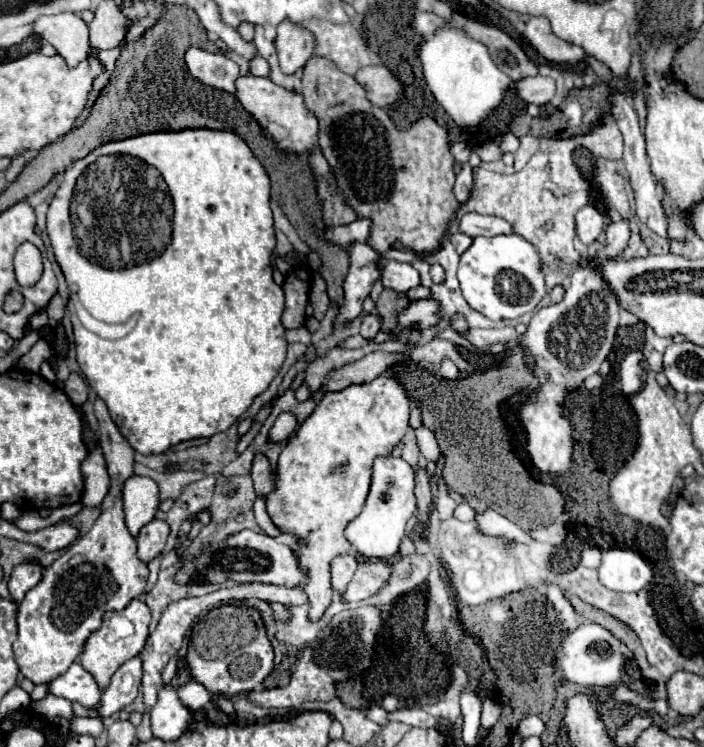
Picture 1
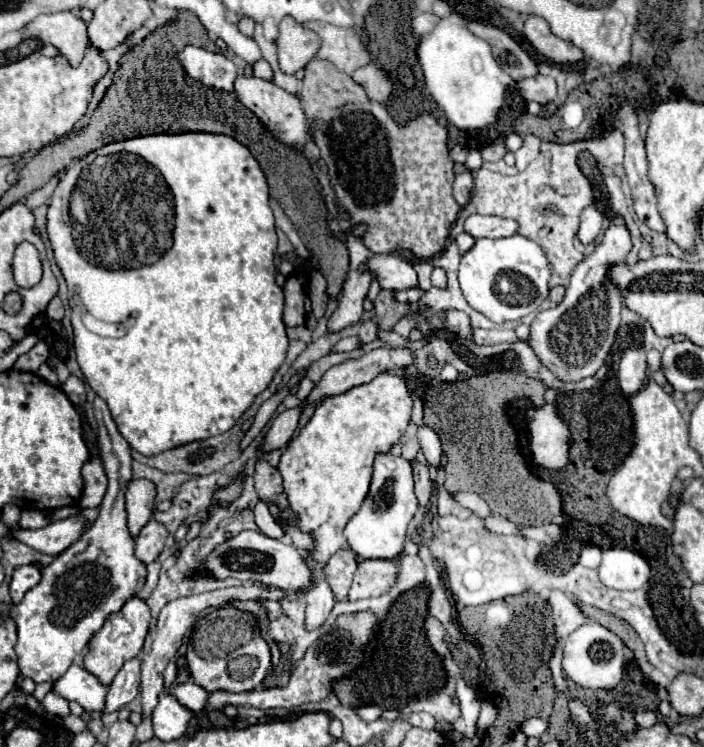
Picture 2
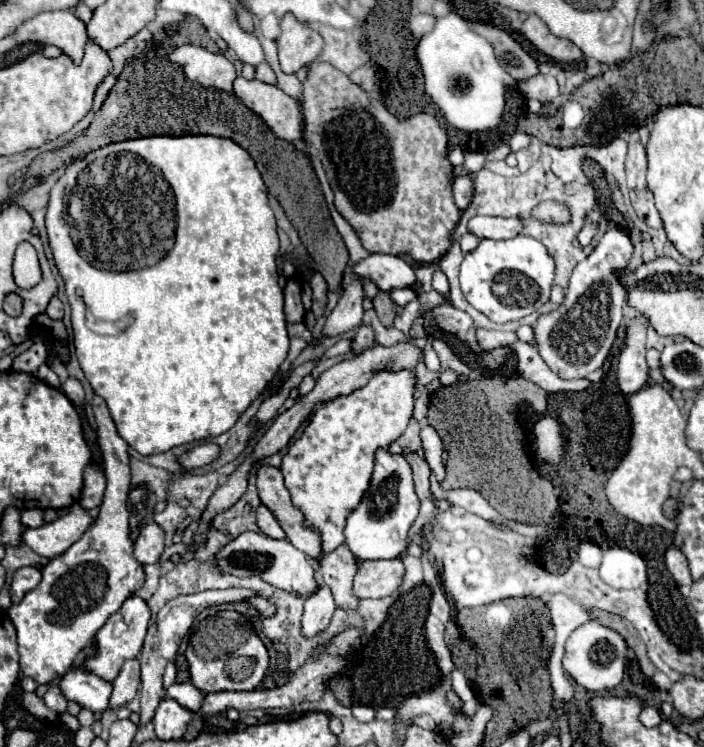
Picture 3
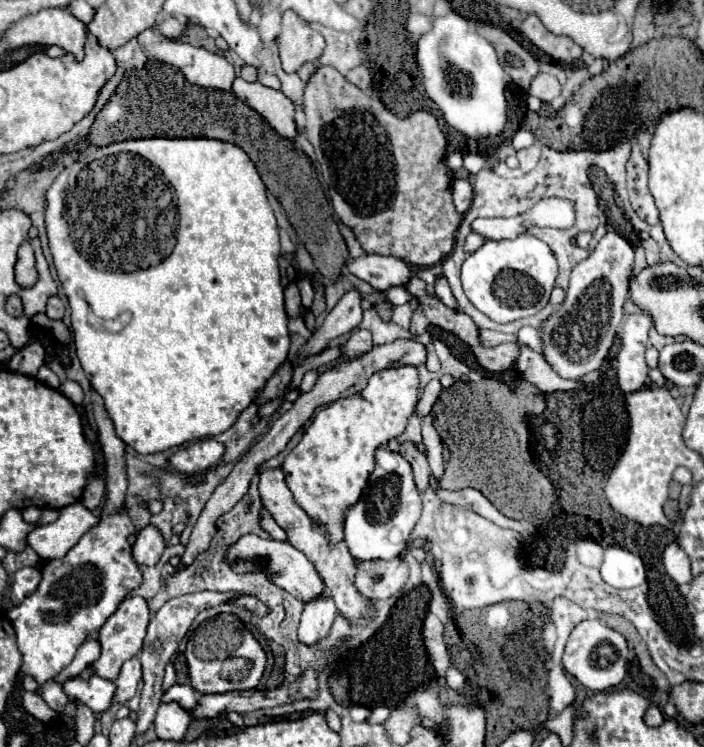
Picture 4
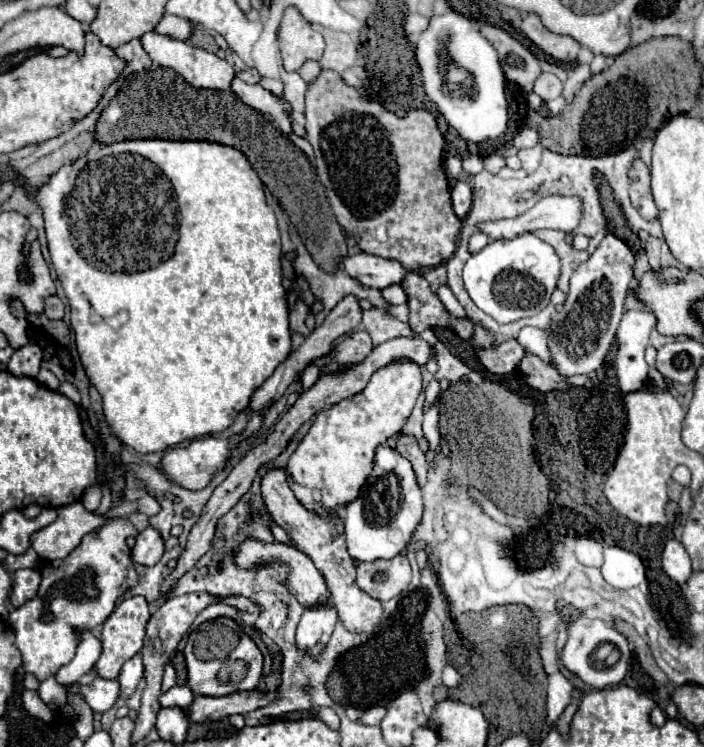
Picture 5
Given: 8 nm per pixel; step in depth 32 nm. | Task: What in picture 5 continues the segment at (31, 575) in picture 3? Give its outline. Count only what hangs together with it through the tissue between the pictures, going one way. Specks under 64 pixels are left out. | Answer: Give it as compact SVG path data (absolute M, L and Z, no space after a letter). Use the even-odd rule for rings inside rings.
M24 568L24 570L16 570L14 572L14 584L12 584L12 592L10 592L10 602L14 608L22 606L26 600L36 596L40 584L40 572L32 570L32 568Z

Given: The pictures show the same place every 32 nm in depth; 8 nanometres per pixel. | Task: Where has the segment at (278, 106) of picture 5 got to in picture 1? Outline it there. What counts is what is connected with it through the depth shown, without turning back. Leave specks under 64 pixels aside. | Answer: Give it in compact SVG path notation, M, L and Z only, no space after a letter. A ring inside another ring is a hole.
M248 74L236 80L236 98L244 106L244 110L260 124L260 128L264 128L264 132L268 132L268 136L272 136L276 144L280 144L280 148L284 148L284 152L296 152L300 156L308 150L320 148L316 140L316 116L312 116L312 112L304 108L304 96L300 92L286 90L274 84L270 78L258 78Z

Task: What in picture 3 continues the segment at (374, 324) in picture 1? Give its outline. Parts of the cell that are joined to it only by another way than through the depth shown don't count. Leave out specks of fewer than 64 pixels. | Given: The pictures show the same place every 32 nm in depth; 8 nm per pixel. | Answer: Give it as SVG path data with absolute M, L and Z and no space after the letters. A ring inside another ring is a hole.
M370 324L360 326L358 332L356 332L356 336L354 336L354 342L356 342L356 344L352 344L352 350L354 352L366 350L374 342L374 330L372 330L372 326Z

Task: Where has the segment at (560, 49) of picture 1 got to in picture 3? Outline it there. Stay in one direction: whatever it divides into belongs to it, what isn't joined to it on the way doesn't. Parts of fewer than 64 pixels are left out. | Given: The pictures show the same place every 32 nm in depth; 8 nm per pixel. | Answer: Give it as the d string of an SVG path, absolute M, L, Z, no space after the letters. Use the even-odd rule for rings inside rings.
M530 14L522 26L522 34L548 58L552 58L558 64L570 64L576 60L582 60L582 52L580 48L576 48L576 44L572 44L570 40L558 38L554 36L548 26L544 24L544 20L540 20L538 16Z

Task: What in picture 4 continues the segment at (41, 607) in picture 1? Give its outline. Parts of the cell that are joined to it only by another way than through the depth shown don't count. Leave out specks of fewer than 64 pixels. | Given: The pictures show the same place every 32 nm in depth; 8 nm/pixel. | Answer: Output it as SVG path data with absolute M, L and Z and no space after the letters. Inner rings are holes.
M96 392L92 394L92 406L98 424L98 438L106 458L106 504L102 508L100 522L88 530L64 558L50 560L42 568L40 586L26 596L22 604L8 610L8 618L16 630L18 650L22 654L22 672L32 676L40 686L54 680L56 672L72 662L76 648L84 644L84 636L92 636L108 616L116 612L128 592L142 584L142 572L132 558L132 544L128 542L128 530L134 530L134 524L124 510L128 488L126 444L116 436L112 420L108 420L104 400Z

